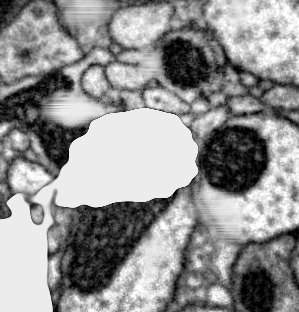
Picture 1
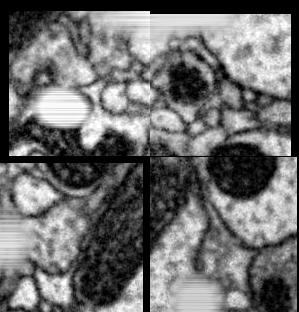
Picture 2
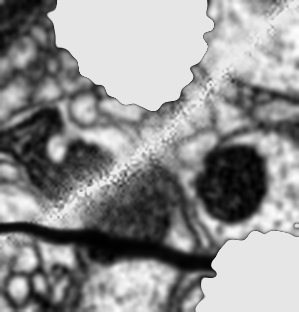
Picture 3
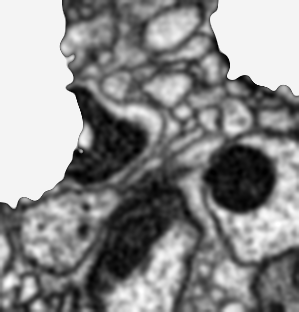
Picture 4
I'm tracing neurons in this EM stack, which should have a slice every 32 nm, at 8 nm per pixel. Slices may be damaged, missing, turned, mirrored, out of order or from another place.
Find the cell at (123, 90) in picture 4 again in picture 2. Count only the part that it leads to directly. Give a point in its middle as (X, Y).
(114, 100)

